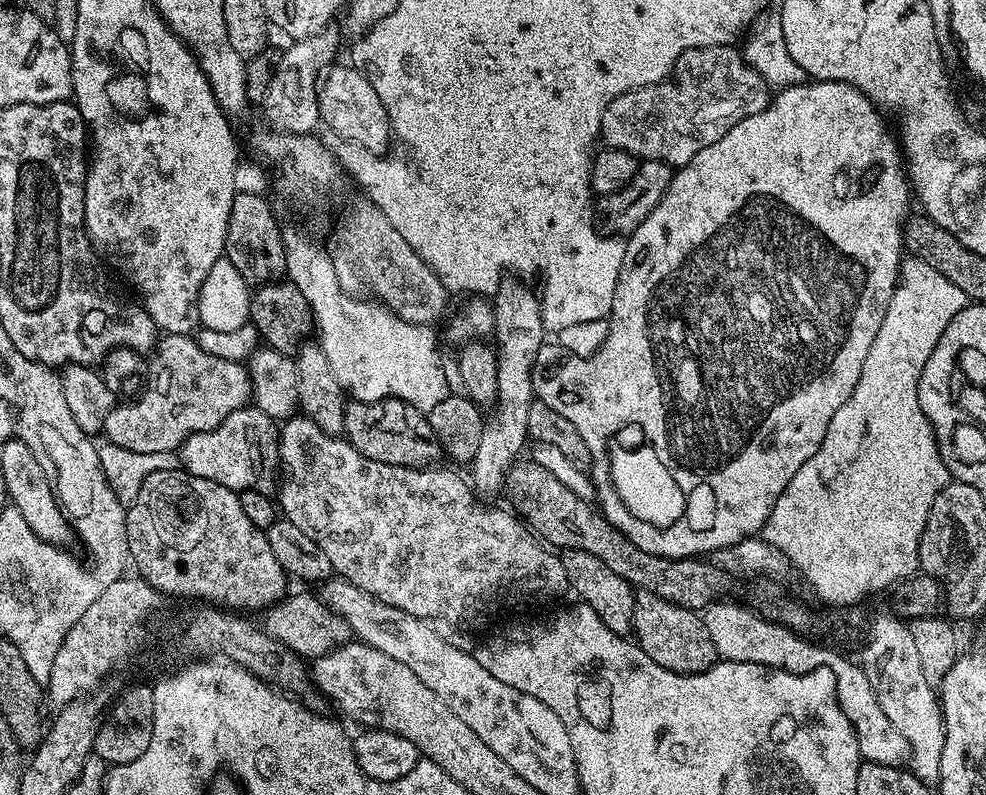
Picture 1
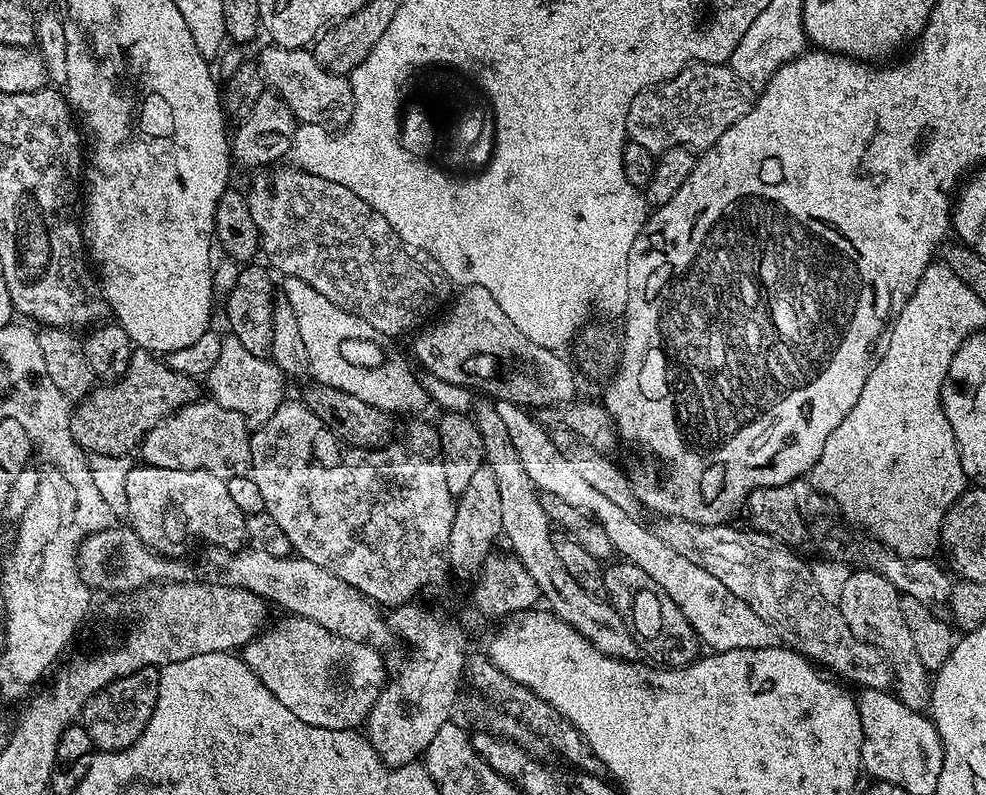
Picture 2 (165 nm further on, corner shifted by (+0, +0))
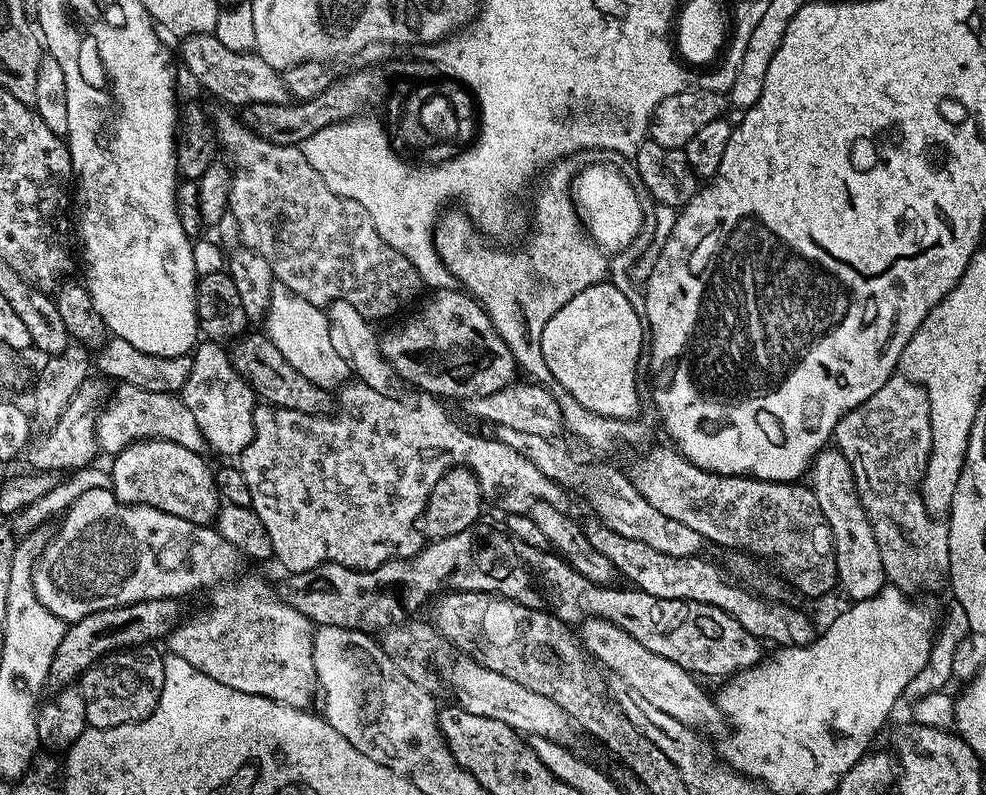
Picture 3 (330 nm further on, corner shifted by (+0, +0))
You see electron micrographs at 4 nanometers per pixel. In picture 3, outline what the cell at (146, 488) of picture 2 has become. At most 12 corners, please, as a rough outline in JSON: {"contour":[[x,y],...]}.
{"contour":[[139,440],[111,457],[110,487],[211,525],[222,503],[205,457]]}

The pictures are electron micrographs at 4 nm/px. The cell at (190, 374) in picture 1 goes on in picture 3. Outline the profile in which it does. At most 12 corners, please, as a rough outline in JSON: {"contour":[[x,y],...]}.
{"contour":[[95,379],[71,398],[53,428],[28,444],[27,467],[64,474],[100,452]]}

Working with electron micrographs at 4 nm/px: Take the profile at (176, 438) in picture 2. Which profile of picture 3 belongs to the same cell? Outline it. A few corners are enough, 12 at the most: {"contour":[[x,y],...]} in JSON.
{"contour":[[117,383],[96,413],[101,453],[139,440],[205,451],[179,395]]}

